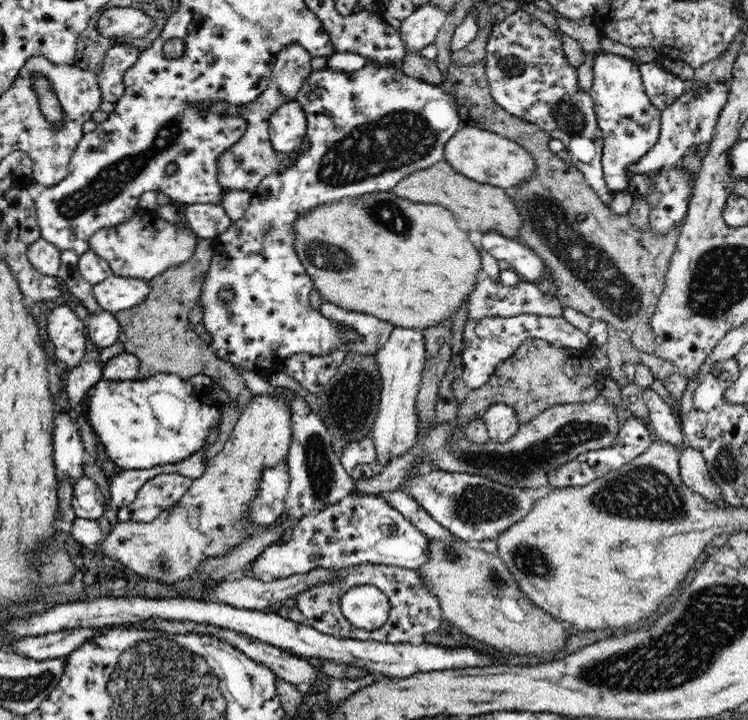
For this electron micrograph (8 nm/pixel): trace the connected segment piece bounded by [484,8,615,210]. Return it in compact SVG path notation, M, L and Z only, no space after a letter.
M519 8L492 25L486 50L485 73L496 104L512 115L538 125L552 139L561 140L570 162L583 172L586 182L611 210L615 196L603 175L601 158L604 141L598 128L594 103L589 91L578 86L577 68L568 62L555 30Z

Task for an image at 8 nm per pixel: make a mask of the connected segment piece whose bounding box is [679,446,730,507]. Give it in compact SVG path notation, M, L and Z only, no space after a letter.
M688 446L680 449L680 451L679 471L684 484L696 493L701 494L706 500L715 502L720 507L730 505L721 498L720 487L712 481L712 476L708 473L702 453Z

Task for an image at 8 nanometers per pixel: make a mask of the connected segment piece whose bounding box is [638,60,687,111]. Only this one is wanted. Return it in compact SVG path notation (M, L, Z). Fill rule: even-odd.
M656 60L651 63L639 62L638 65L646 94L658 110L666 108L686 92L687 81L662 69Z

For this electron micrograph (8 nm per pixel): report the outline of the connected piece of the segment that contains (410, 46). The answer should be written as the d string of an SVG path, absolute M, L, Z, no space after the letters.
M429 2L415 8L409 17L401 21L400 37L404 39L408 52L418 53L423 46L434 43L446 15L444 9Z

